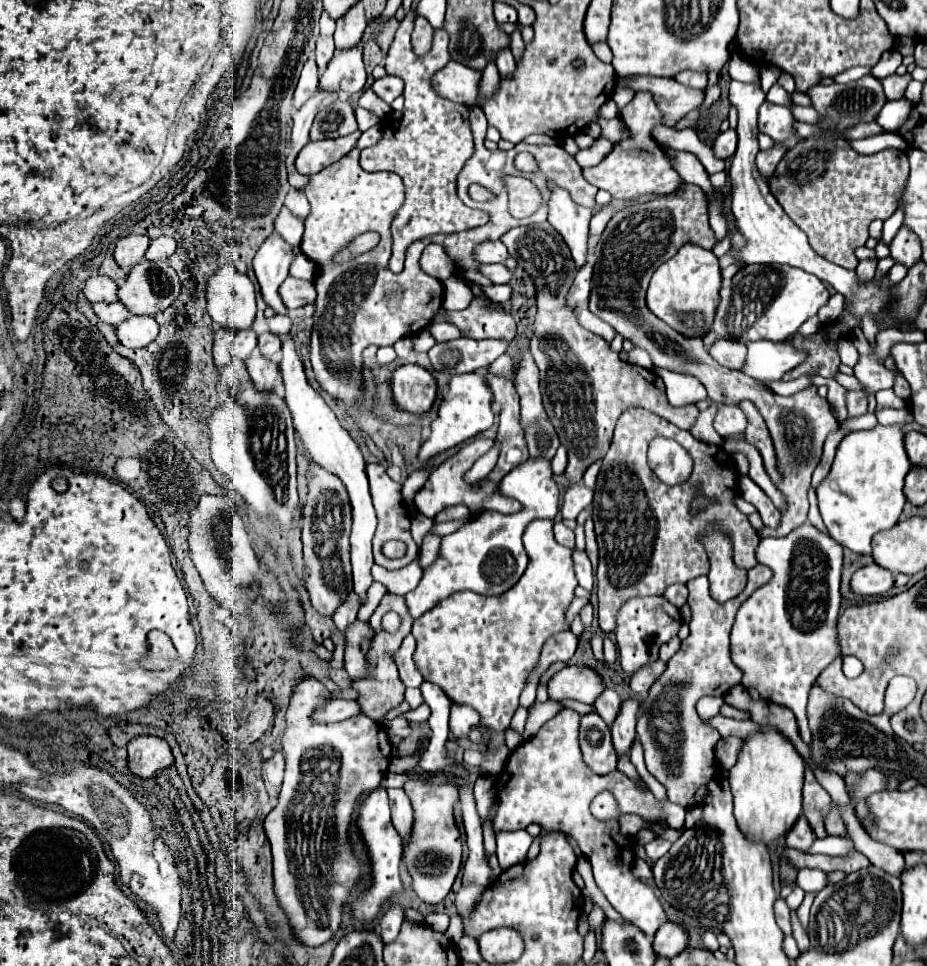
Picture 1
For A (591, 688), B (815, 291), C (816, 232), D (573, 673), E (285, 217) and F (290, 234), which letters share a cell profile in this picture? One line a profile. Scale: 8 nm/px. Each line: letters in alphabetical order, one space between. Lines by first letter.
A D
B
C
E F

